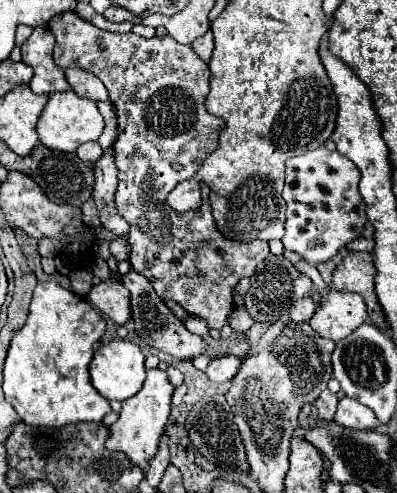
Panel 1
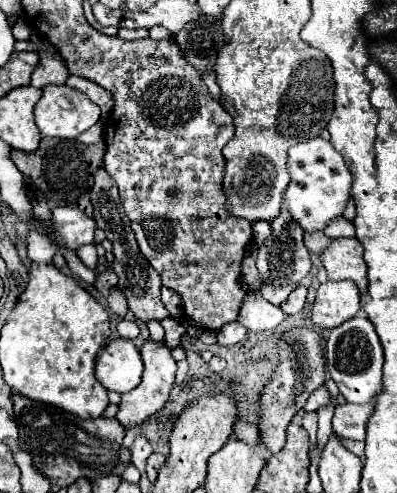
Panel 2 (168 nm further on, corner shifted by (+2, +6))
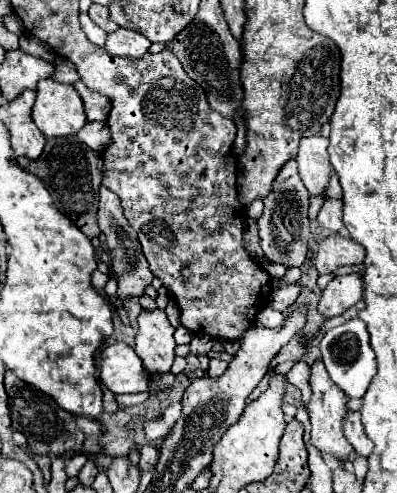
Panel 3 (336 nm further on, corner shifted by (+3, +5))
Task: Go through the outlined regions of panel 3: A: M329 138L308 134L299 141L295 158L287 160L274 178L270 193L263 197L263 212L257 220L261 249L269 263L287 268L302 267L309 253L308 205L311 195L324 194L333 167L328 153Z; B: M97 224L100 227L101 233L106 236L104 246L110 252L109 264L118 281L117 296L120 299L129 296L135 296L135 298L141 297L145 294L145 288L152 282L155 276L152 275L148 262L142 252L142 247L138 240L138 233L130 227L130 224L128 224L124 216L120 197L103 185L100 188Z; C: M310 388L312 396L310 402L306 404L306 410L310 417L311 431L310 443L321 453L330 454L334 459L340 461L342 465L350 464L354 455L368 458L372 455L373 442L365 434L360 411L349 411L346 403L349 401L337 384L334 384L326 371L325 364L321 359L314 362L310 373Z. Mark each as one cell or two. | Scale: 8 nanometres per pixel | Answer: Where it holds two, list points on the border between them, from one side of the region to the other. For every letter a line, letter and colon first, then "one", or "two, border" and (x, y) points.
A: two, border (295, 158), (300, 181), (310, 195)
B: one
C: two, border (348, 410), (343, 417), (342, 432), (353, 448), (354, 454)

